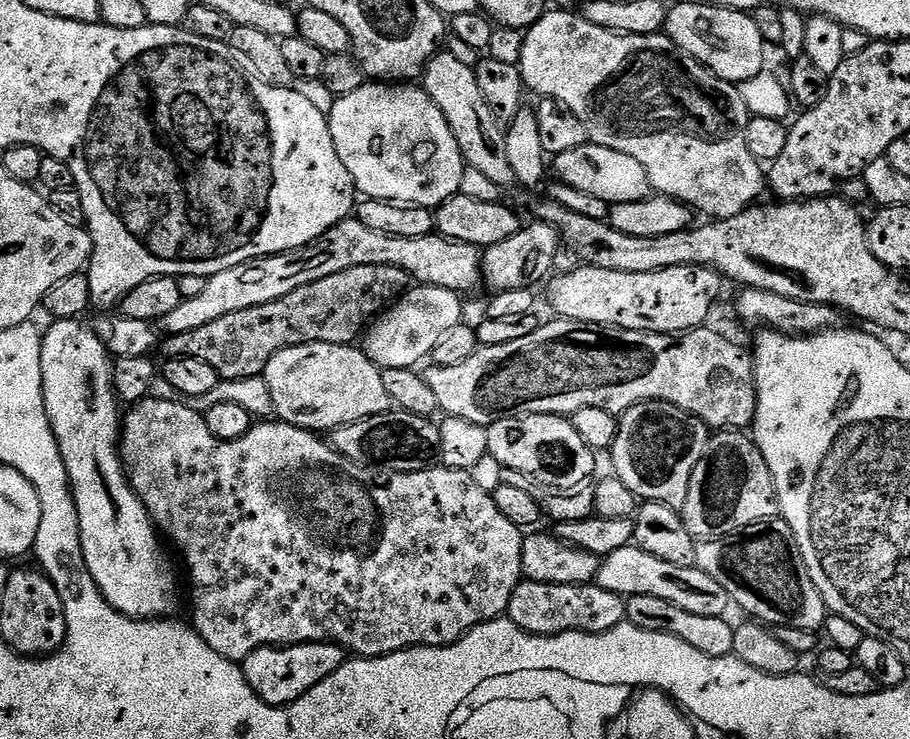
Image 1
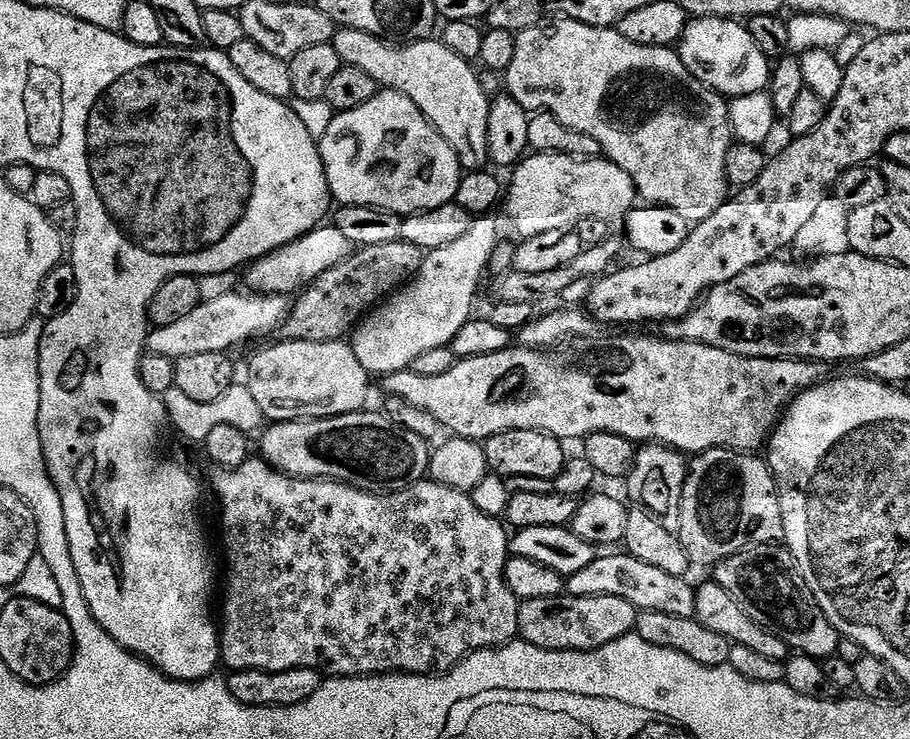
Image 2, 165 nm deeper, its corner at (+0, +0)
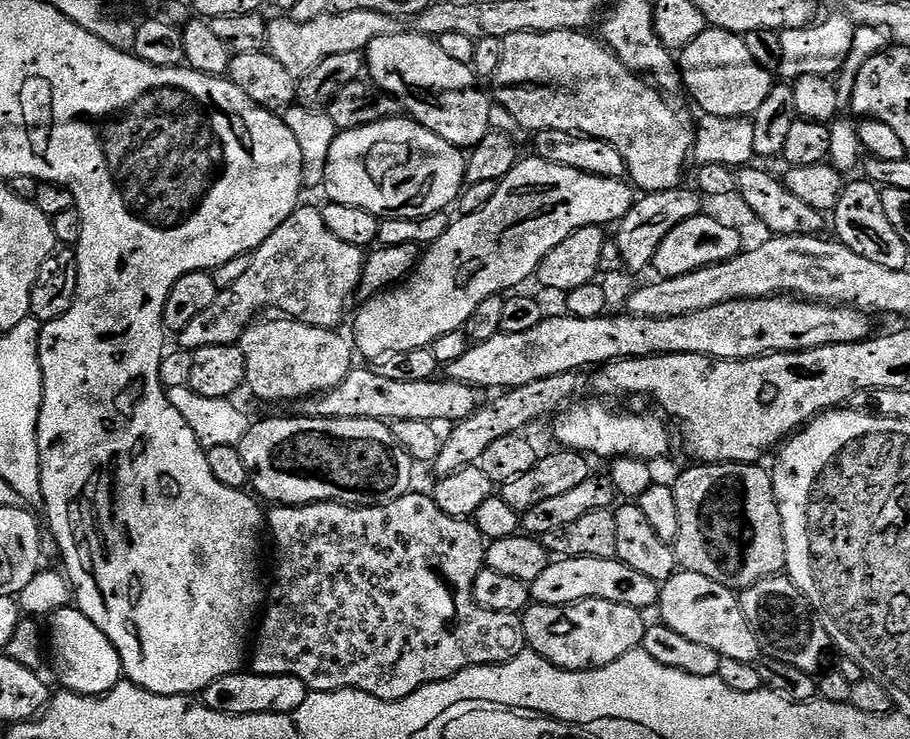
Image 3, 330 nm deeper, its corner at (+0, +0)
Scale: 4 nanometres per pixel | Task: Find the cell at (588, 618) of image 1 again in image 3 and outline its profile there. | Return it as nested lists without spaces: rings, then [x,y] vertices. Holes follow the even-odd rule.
[[[583,600],[582,602],[574,602],[573,604],[563,604],[562,606],[546,606],[535,602],[529,603],[528,607],[522,613],[524,621],[524,643],[531,651],[538,653],[542,658],[546,658],[546,662],[550,662],[554,666],[558,666],[567,672],[589,672],[591,668],[601,668],[602,666],[610,666],[610,662],[618,662],[618,658],[622,658],[622,654],[630,654],[635,648],[641,647],[644,643],[644,635],[649,626],[649,621],[644,620],[645,613],[641,609],[634,606],[622,606],[622,602],[606,602],[605,600]]]

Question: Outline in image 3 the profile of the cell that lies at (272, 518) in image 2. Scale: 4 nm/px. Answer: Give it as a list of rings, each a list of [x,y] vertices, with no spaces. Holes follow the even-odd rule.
[[[409,491],[407,496],[383,506],[353,506],[350,504],[282,504],[266,512],[266,528],[272,531],[276,543],[276,585],[272,588],[272,601],[267,601],[250,648],[250,668],[257,676],[293,676],[305,684],[309,692],[337,692],[353,688],[379,700],[401,700],[427,684],[448,680],[464,668],[477,668],[483,664],[505,664],[526,651],[524,621],[517,614],[502,614],[484,608],[474,598],[474,578],[484,567],[484,535],[471,519],[459,520],[442,514],[431,495]]]

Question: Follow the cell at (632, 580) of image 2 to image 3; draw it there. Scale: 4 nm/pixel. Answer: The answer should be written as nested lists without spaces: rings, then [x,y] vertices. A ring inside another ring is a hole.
[[[565,556],[553,559],[546,566],[546,570],[538,574],[538,578],[530,585],[530,596],[535,603],[546,606],[562,606],[583,600],[605,600],[649,610],[648,608],[657,607],[661,589],[657,580],[646,578],[646,574],[638,574],[638,570],[626,566],[621,560]]]

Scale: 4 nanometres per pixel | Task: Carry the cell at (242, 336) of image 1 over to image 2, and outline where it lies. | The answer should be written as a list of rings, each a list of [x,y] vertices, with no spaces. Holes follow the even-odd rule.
[[[402,239],[394,242],[382,242],[353,251],[347,260],[330,270],[326,270],[326,274],[318,277],[316,283],[303,289],[303,292],[296,298],[297,302],[295,299],[291,305],[288,319],[281,326],[279,335],[298,342],[330,342],[331,340],[344,340],[351,337],[356,325],[361,323],[373,308],[383,304],[393,292],[400,291],[405,284],[417,276],[422,270],[425,255],[423,248],[414,246]]]

